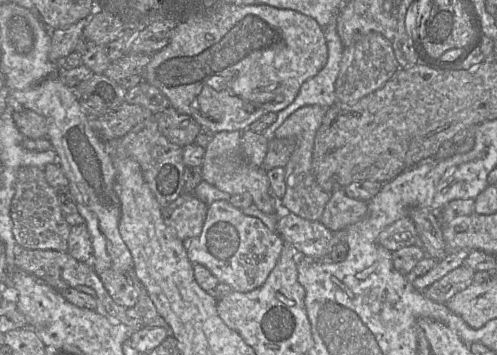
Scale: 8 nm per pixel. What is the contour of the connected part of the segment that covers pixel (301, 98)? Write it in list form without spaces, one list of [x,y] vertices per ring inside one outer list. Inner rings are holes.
[[[332,19],[323,28],[323,31],[328,48],[327,63],[317,75],[301,85],[295,100],[288,107],[278,112],[276,120],[261,133],[268,141],[275,138],[275,131],[299,108],[319,105],[328,109],[337,103],[335,82],[340,72],[344,46],[337,32],[336,19]]]

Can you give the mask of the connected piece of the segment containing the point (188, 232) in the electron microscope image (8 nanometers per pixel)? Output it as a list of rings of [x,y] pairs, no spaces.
[[[182,193],[162,208],[162,218],[169,229],[182,241],[201,234],[208,206],[193,193]]]

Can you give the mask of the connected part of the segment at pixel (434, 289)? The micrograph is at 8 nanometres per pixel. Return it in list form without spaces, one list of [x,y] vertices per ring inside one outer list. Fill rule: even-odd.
[[[460,265],[427,287],[423,294],[436,303],[444,304],[454,295],[471,285],[474,274],[475,271],[471,268]]]

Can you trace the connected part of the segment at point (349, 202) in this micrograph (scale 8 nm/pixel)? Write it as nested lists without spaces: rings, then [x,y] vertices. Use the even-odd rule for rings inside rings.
[[[344,190],[331,194],[320,222],[330,231],[337,232],[361,221],[367,213],[367,202],[348,197]]]

